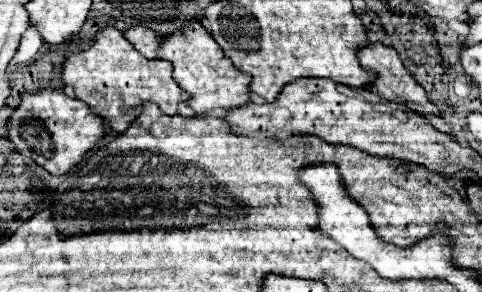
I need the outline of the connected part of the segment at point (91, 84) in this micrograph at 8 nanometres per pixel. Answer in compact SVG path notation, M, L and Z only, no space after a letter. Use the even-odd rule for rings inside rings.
M113 26L101 28L87 50L81 50L65 60L63 82L73 88L79 100L87 102L93 112L107 122L121 122L121 110L131 110L133 106L147 101L173 116L177 114L177 104L189 98L187 92L175 84L171 76L171 62L141 56Z

